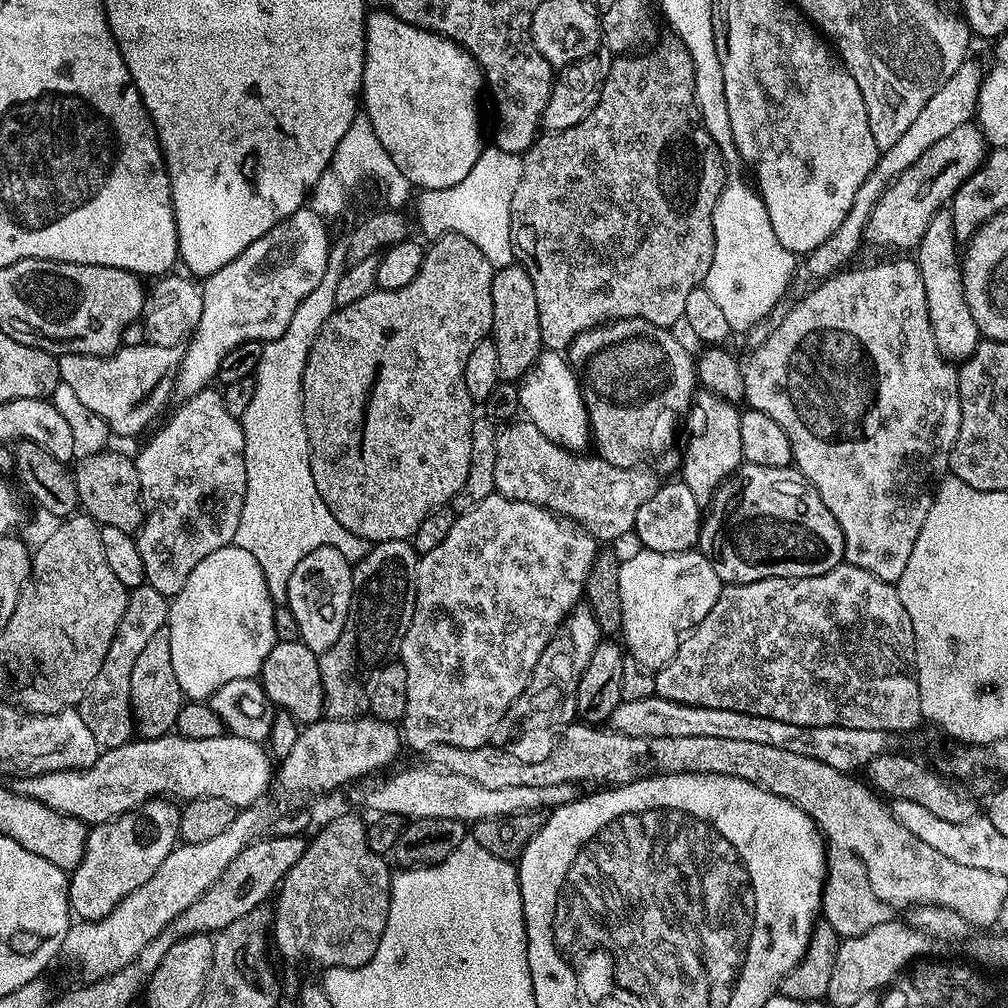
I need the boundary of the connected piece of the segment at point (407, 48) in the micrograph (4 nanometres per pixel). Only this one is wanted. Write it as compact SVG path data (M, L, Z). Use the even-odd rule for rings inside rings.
M372 10L367 13L364 22L362 112L363 115L370 118L370 122L374 125L374 134L378 134L378 142L382 142L382 146L386 146L386 154L390 154L390 158L394 158L394 166L398 166L398 170L402 170L409 185L416 187L417 184L417 189L420 190L426 188L442 190L446 186L458 186L458 182L462 182L462 178L466 178L466 174L470 174L470 170L474 170L474 162L478 162L480 153L486 147L484 136L480 133L480 92L482 96L485 88L484 73L480 71L479 62L465 48L461 48L447 36L439 36L436 32L428 32L418 26L410 26L410 22L402 22L402 18L398 18L393 12Z

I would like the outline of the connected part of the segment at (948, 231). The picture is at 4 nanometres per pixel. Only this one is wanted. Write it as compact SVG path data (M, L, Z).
M947 207L939 208L926 226L919 244L914 249L916 269L926 294L928 321L932 327L934 346L949 362L963 362L976 349L982 337L970 310L966 306L964 285L960 283L958 241L953 232L952 213Z

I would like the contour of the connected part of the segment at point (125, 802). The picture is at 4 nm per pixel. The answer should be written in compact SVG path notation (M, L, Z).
M169 734L153 740L133 738L127 744L101 751L100 757L88 768L71 768L17 779L14 791L78 818L86 825L95 826L157 798L175 798L180 802L226 798L226 802L238 810L249 808L251 804L261 803L273 784L274 760L269 749L259 740L231 734L212 738Z

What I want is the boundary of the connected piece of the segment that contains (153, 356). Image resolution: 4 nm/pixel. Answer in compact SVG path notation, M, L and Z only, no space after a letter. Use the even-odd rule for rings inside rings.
M139 342L140 344L132 344L127 346L121 346L116 349L110 356L87 356L86 354L66 354L59 357L60 361L60 379L66 386L70 386L70 390L74 390L74 395L78 398L78 402L82 402L82 406L86 406L86 410L94 410L94 414L98 414L98 418L102 418L108 424L109 433L115 434L116 432L120 436L136 436L160 411L164 408L164 403L167 402L168 396L173 395L174 392L174 377L176 374L176 367L180 364L180 358L182 355L179 347L171 348L170 346L158 346L157 344L149 344L147 342Z

